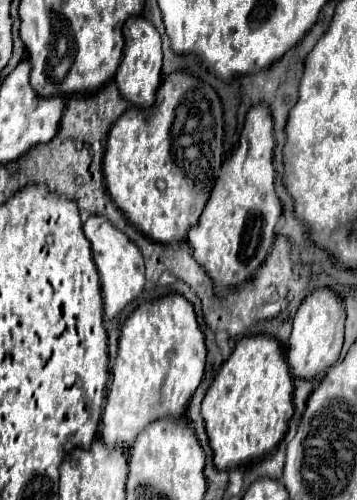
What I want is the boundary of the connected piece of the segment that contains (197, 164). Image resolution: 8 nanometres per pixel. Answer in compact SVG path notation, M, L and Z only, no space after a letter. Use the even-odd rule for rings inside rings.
M176 71L164 77L152 111L134 107L114 123L106 143L104 179L110 197L126 213L128 221L152 241L170 245L184 241L188 229L198 223L214 189L222 161L222 103L216 91L206 81L184 71Z

